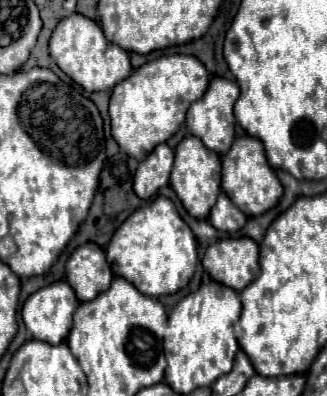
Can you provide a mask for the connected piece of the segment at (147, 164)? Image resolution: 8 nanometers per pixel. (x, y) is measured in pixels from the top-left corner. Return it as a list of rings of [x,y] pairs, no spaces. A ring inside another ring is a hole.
[[[158,144],[150,156],[140,162],[134,172],[134,192],[142,200],[150,200],[162,186],[168,184],[174,164],[174,152],[166,144]]]

